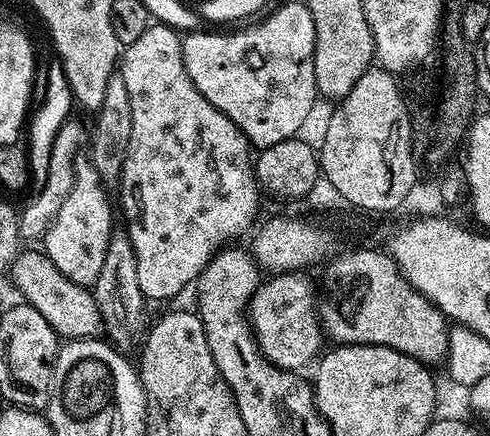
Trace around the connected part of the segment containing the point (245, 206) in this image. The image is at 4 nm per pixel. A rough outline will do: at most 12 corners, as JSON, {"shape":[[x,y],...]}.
{"shape":[[176,30],[124,48],[149,301],[254,226],[248,137]]}

